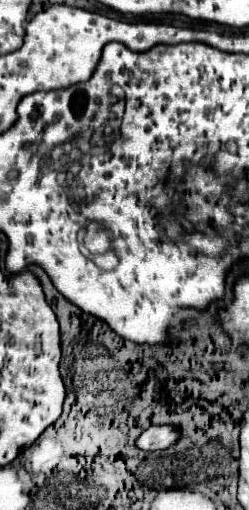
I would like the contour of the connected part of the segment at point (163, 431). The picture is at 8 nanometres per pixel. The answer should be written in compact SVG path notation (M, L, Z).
M151 425L137 439L137 447L143 451L157 451L175 445L181 439L181 429L175 425Z

